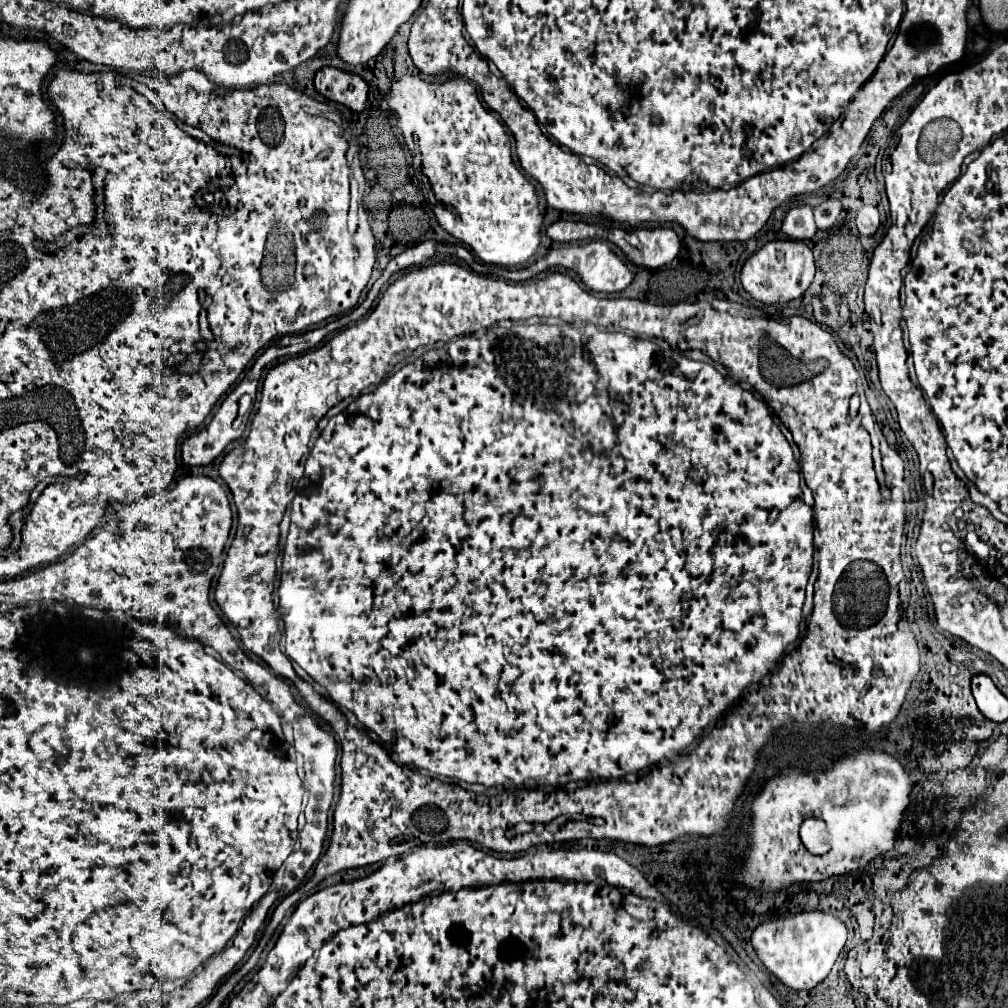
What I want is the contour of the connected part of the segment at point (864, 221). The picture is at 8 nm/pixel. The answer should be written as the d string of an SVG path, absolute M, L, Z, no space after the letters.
M864 206L856 214L856 228L862 236L872 236L880 226L880 212L876 206Z

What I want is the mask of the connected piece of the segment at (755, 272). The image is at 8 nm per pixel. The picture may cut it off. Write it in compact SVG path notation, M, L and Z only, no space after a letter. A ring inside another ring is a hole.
M772 240L766 242L758 252L754 252L742 266L742 286L758 302L778 304L788 302L806 292L814 278L814 258L812 250L802 240Z

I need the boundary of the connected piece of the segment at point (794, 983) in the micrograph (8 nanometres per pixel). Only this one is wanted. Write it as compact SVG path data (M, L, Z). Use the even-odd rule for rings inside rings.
M810 910L764 920L752 932L752 946L762 964L776 974L782 984L792 990L812 990L834 966L844 948L846 932L846 924L838 916L822 910Z

